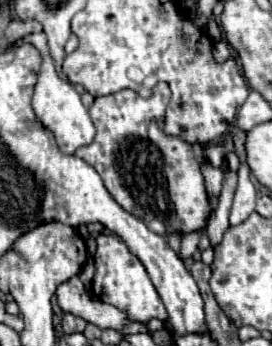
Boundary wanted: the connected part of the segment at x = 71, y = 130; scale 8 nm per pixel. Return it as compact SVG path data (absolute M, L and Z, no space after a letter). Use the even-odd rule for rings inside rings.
M34 33L34 35L28 35L26 41L32 43L32 45L40 51L40 55L42 55L42 67L40 67L38 83L36 83L34 97L32 97L34 113L36 113L36 117L40 119L40 123L54 133L58 147L60 147L64 153L72 155L78 147L92 143L92 139L94 139L94 123L92 123L92 119L90 119L90 115L88 115L88 109L82 105L80 95L78 95L78 91L74 89L74 85L68 83L68 81L64 81L64 79L58 75L56 65L54 65L54 59L50 59L46 35L44 35L44 33Z

